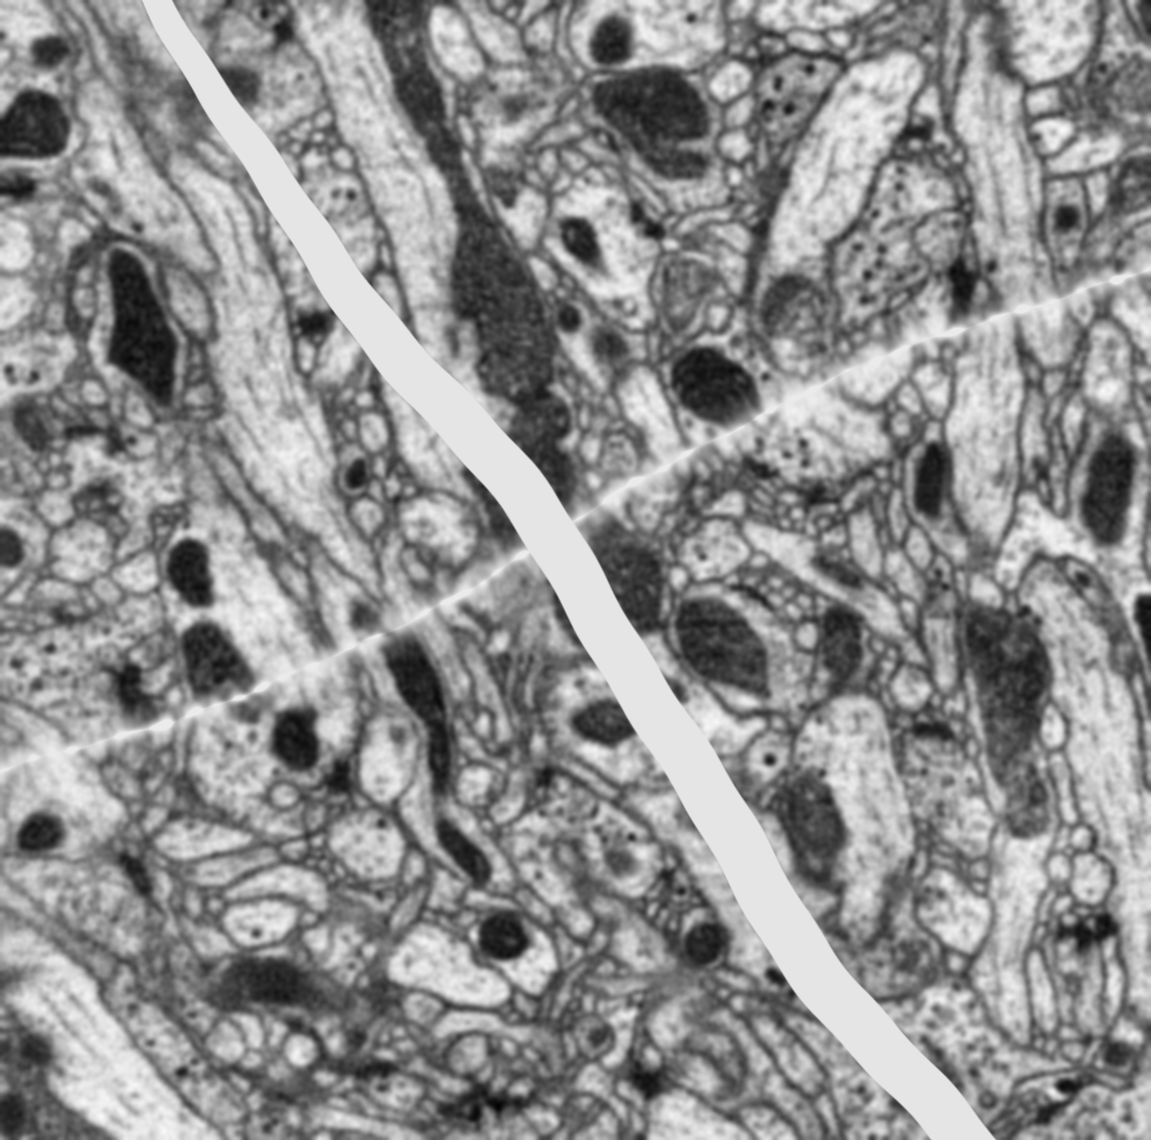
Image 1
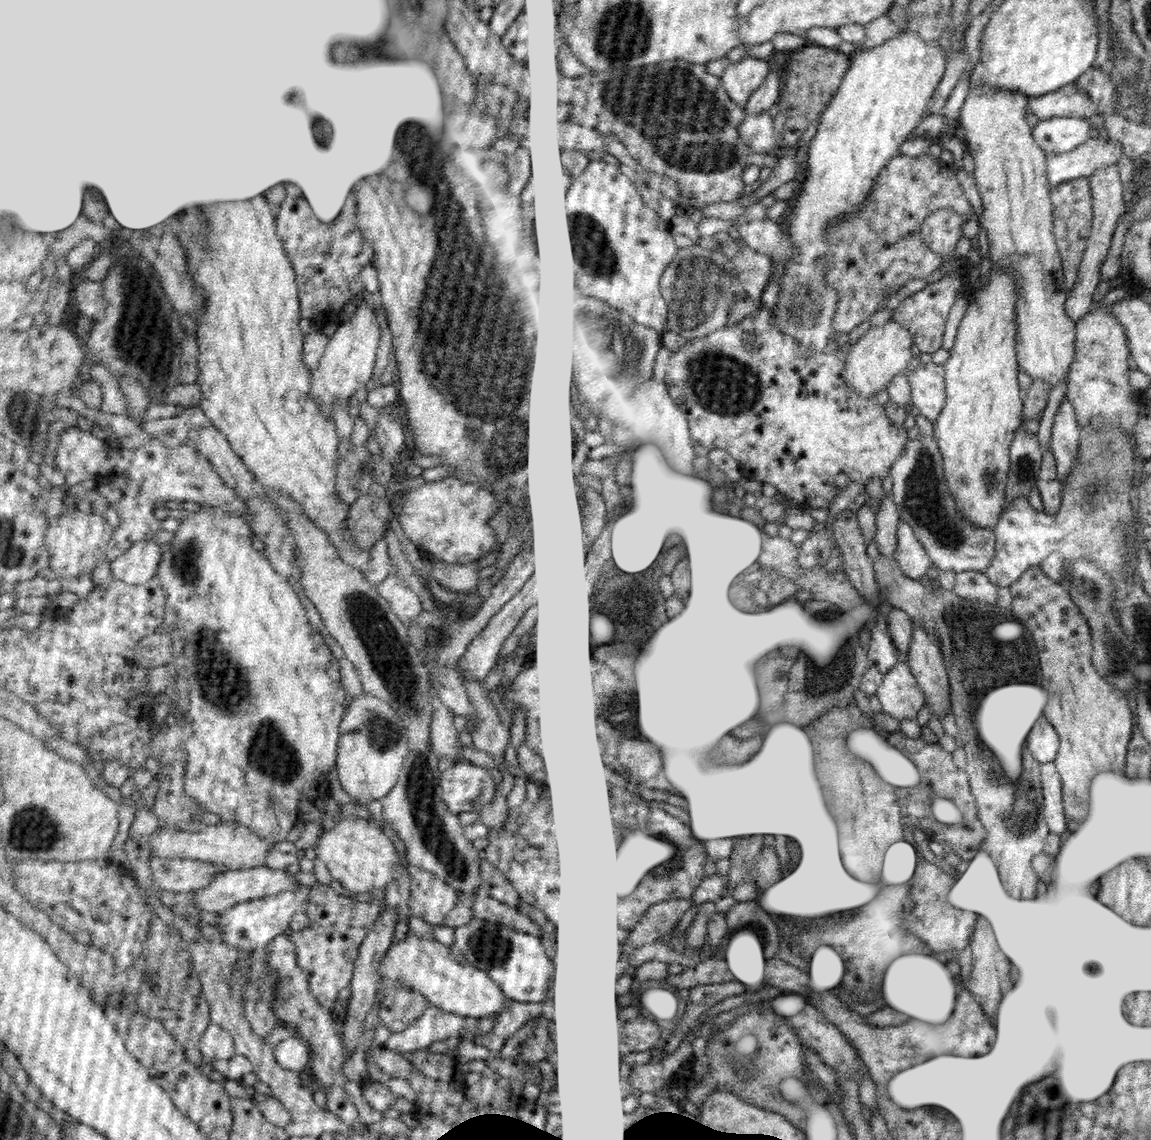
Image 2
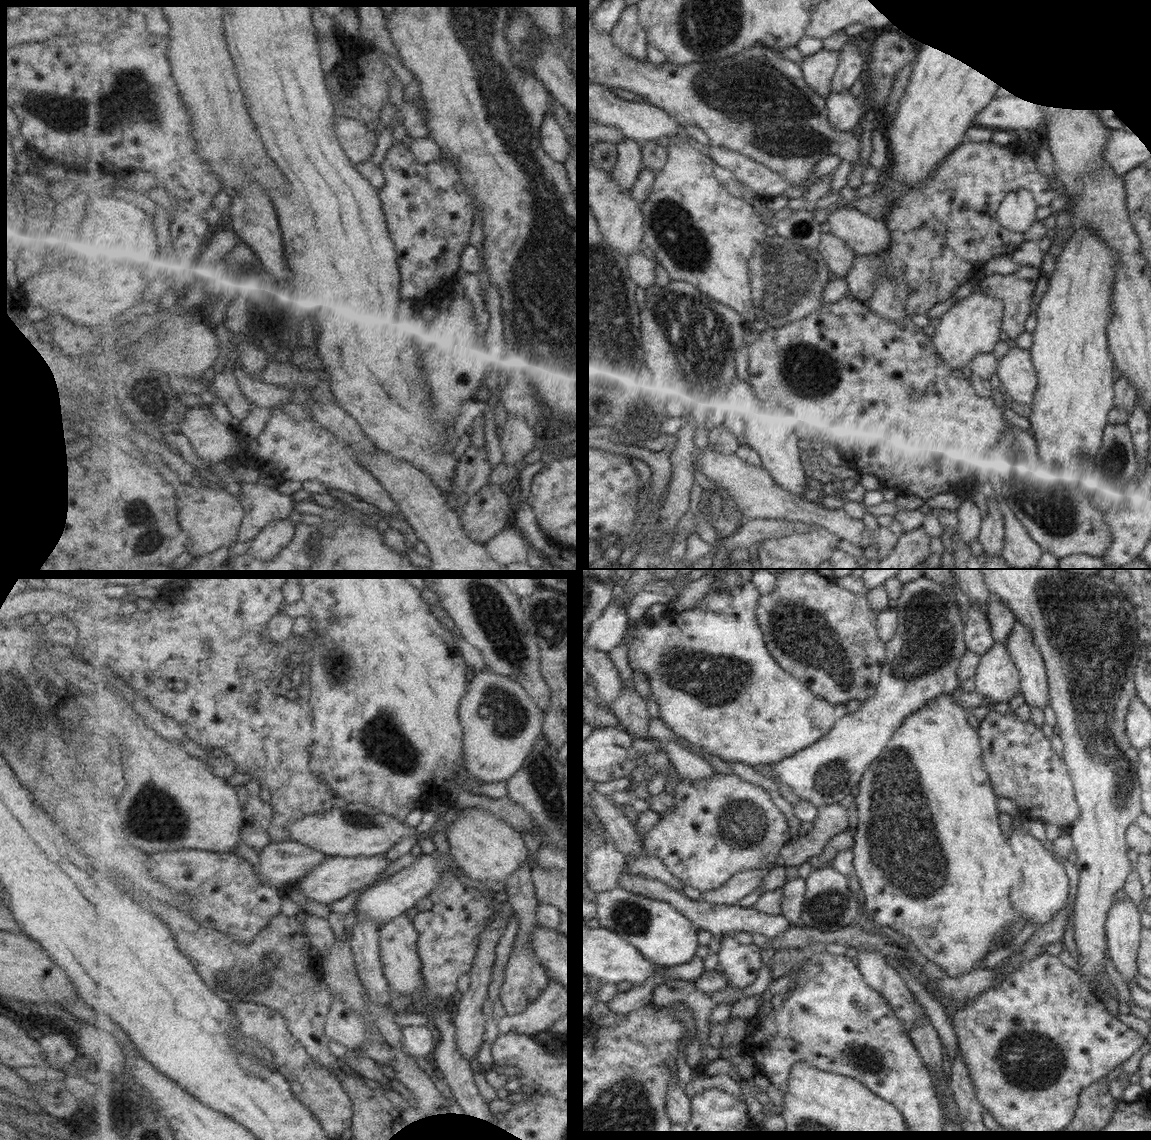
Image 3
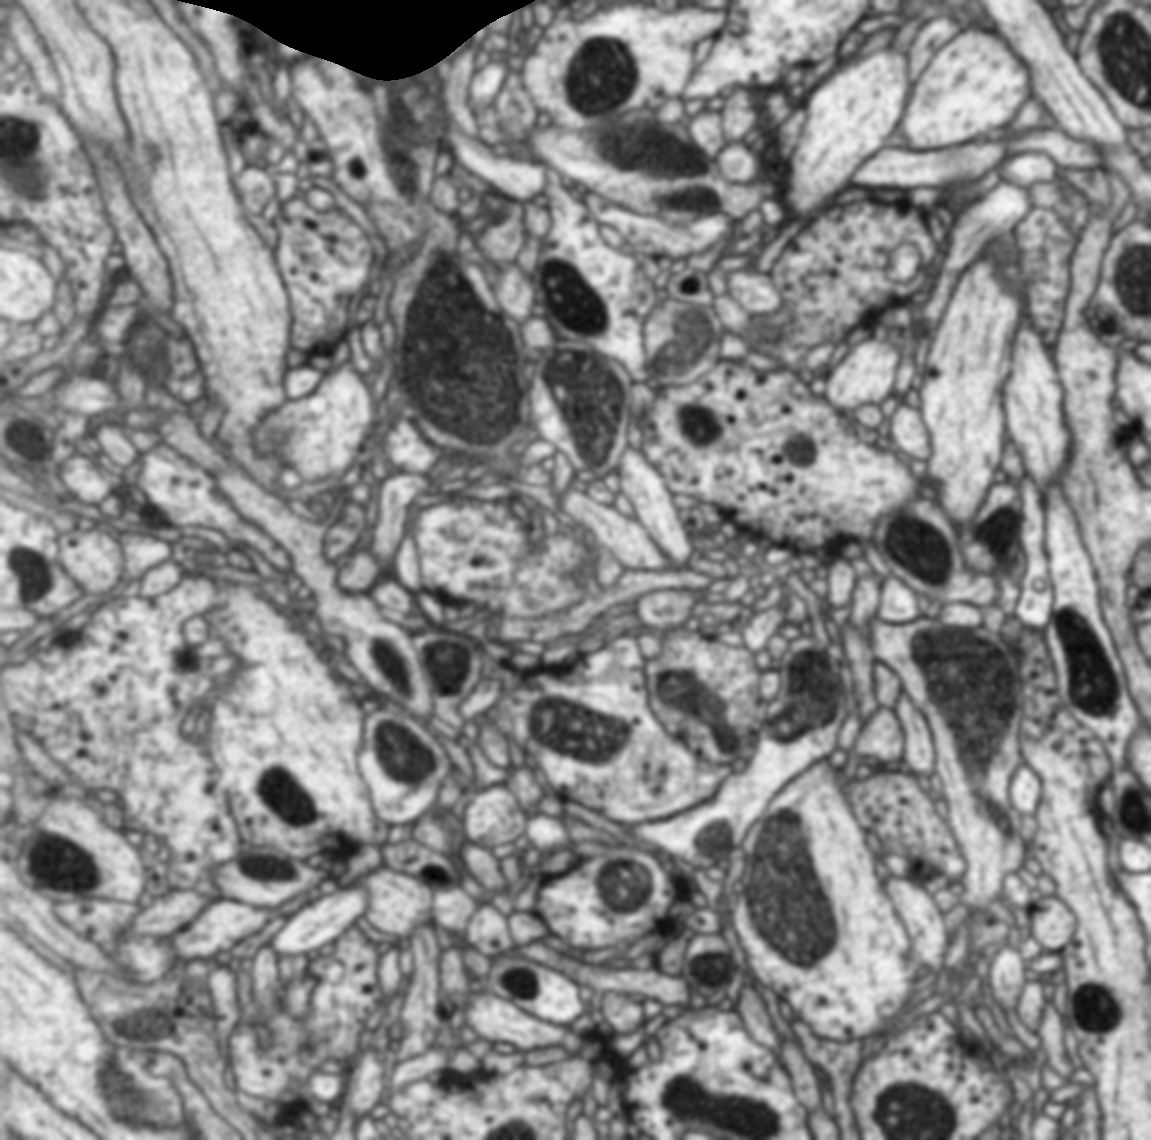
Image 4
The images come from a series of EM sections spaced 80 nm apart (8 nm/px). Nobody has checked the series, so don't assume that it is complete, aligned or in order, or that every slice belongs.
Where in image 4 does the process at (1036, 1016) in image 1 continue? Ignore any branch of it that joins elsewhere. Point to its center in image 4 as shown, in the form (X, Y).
(1006, 976)

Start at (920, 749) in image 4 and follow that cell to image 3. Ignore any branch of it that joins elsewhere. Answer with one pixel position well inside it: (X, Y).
(1020, 645)

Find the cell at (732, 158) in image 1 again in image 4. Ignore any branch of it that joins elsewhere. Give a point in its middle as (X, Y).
(739, 165)

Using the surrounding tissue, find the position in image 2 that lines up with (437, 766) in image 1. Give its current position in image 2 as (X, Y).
(419, 769)

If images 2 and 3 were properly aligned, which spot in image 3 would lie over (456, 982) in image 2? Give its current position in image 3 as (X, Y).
(590, 948)

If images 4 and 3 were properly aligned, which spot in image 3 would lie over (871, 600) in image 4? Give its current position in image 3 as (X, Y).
(996, 547)

